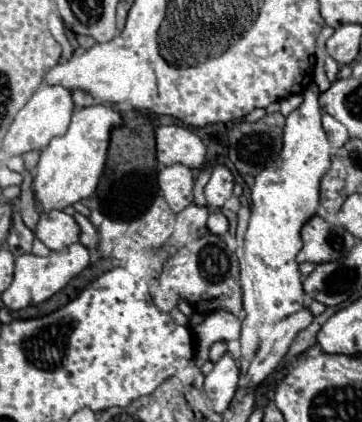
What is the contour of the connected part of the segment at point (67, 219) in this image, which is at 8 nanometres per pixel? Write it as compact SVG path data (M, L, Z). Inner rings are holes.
M53 209L49 213L41 213L33 233L39 241L43 241L53 251L65 249L67 245L71 245L79 239L79 227L77 227L75 219L57 209Z

